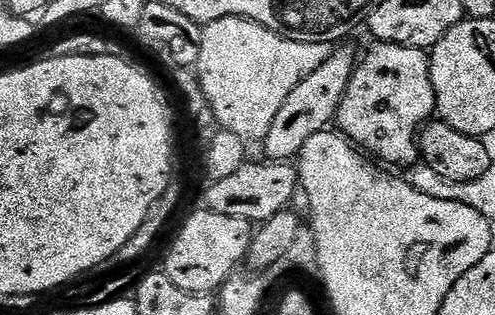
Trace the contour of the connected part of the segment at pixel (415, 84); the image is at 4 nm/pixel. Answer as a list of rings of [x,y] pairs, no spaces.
[[[375,42],[367,55],[362,55],[355,74],[349,80],[349,88],[339,105],[337,126],[356,147],[374,156],[380,163],[410,168],[420,161],[419,131],[432,121],[436,113],[435,93],[431,83],[431,59],[428,51],[392,42]]]

